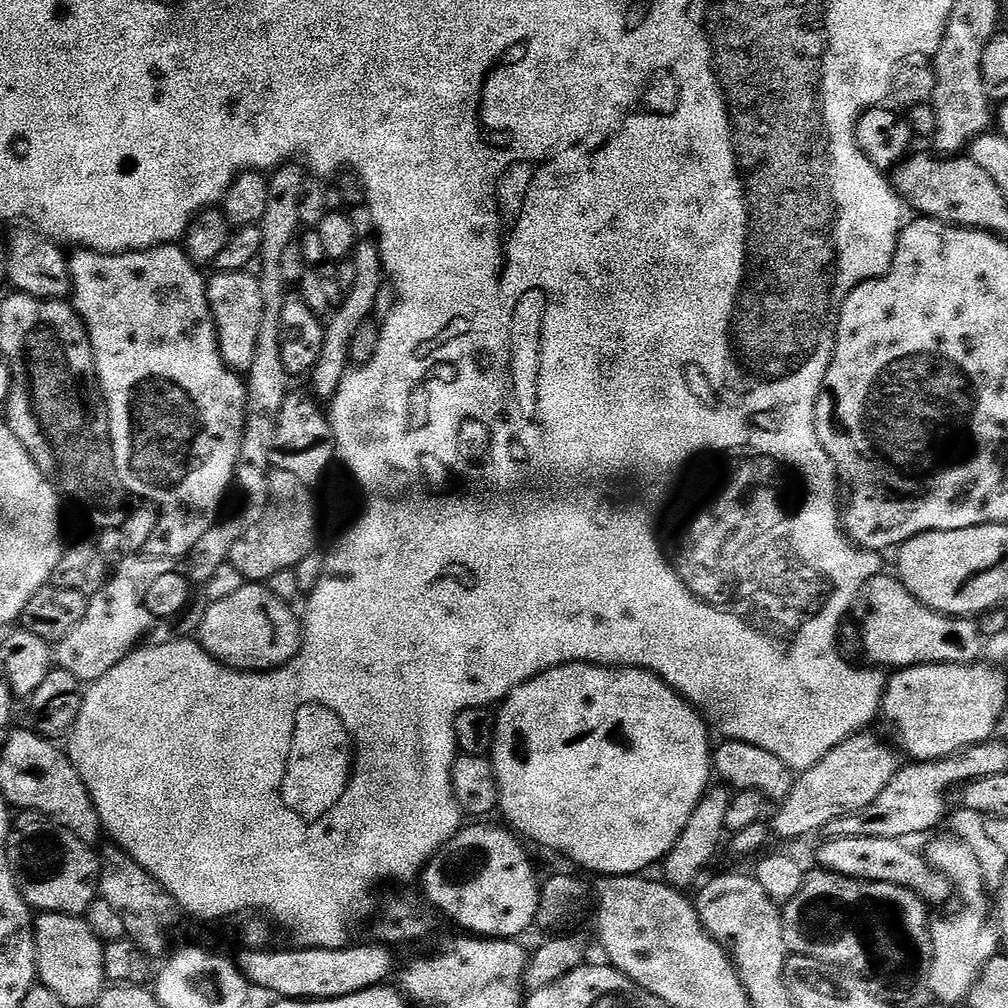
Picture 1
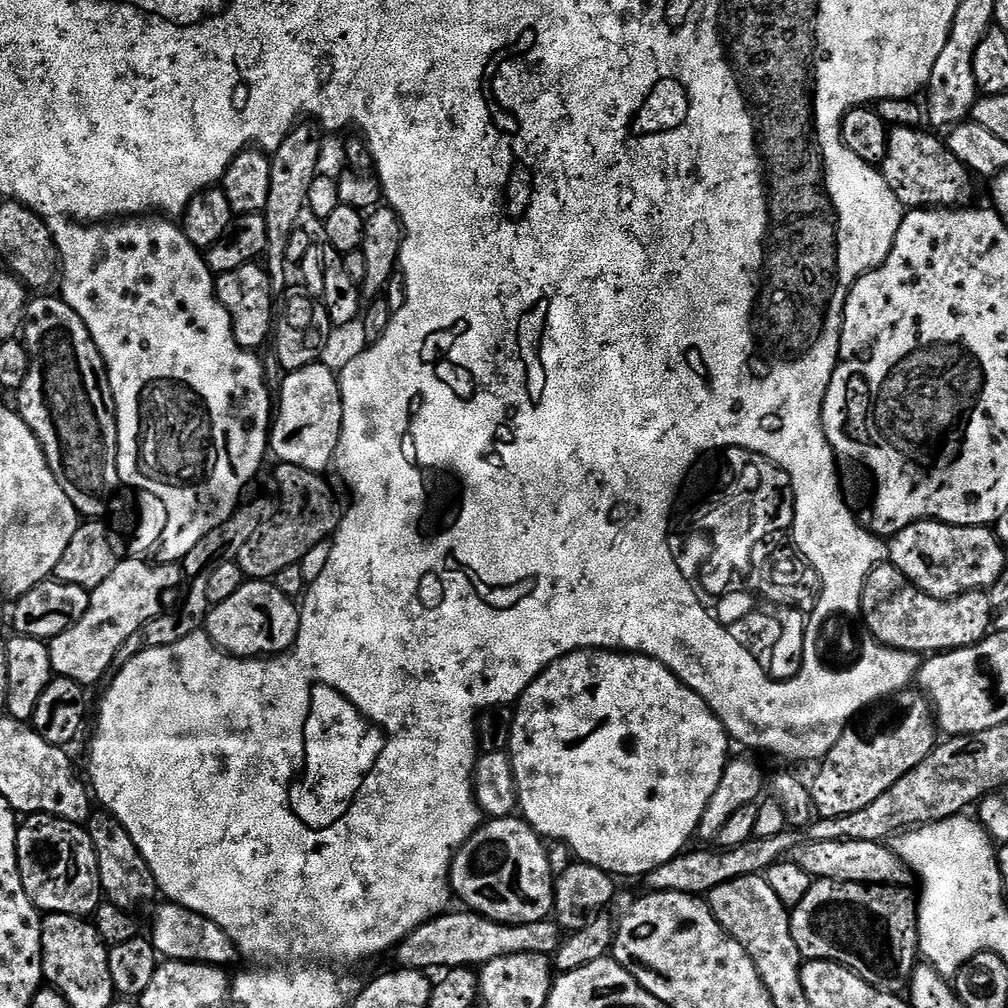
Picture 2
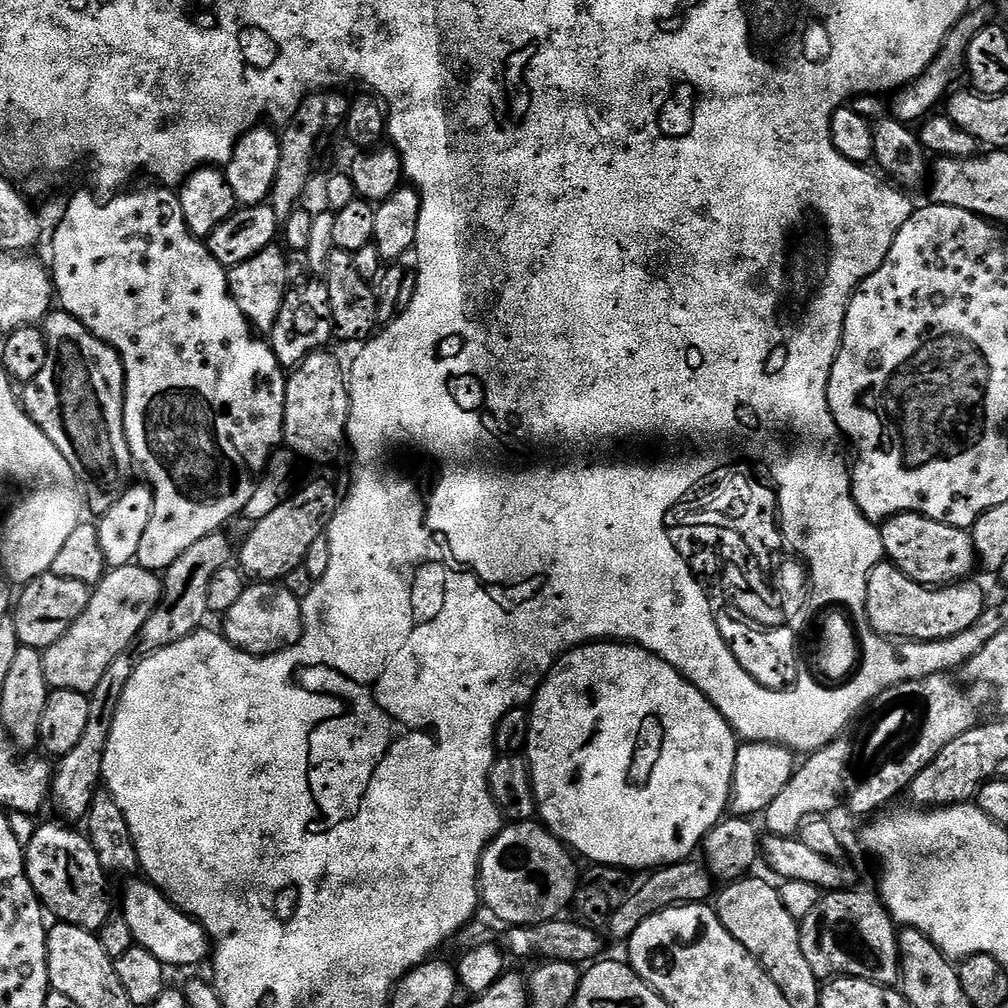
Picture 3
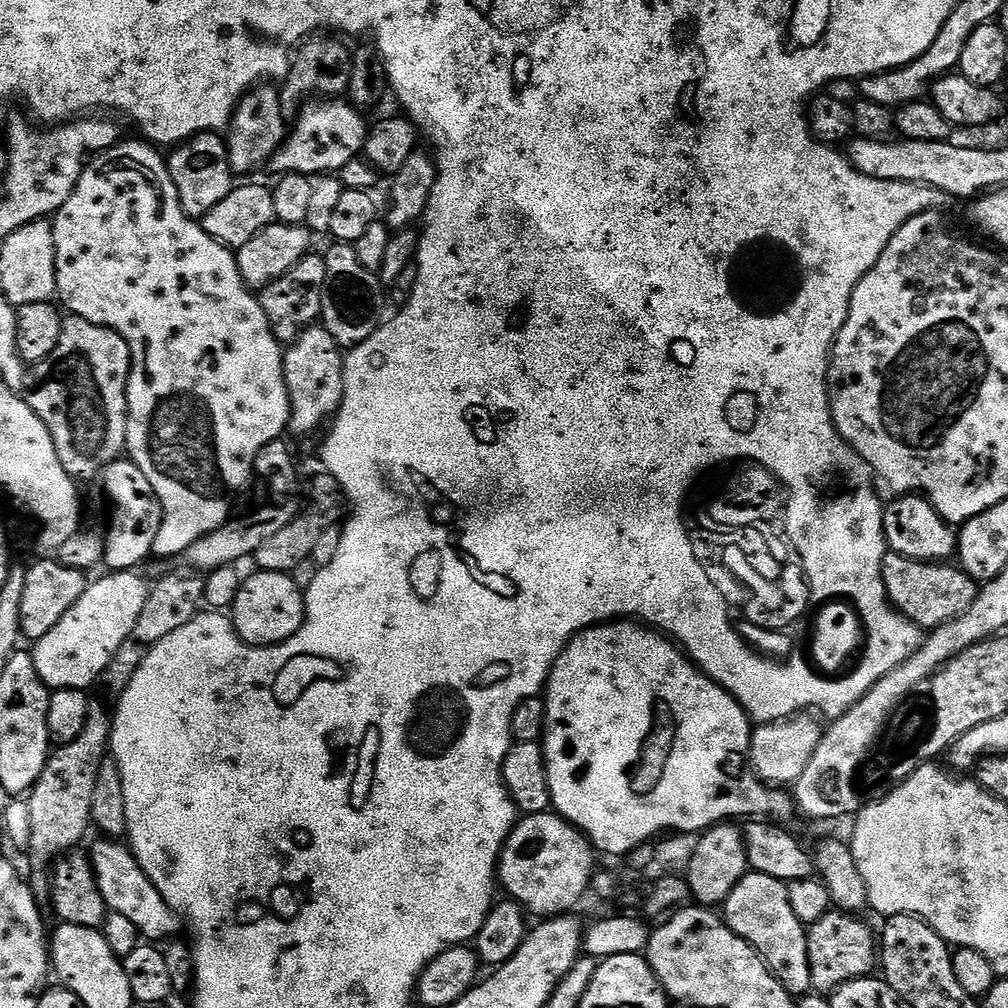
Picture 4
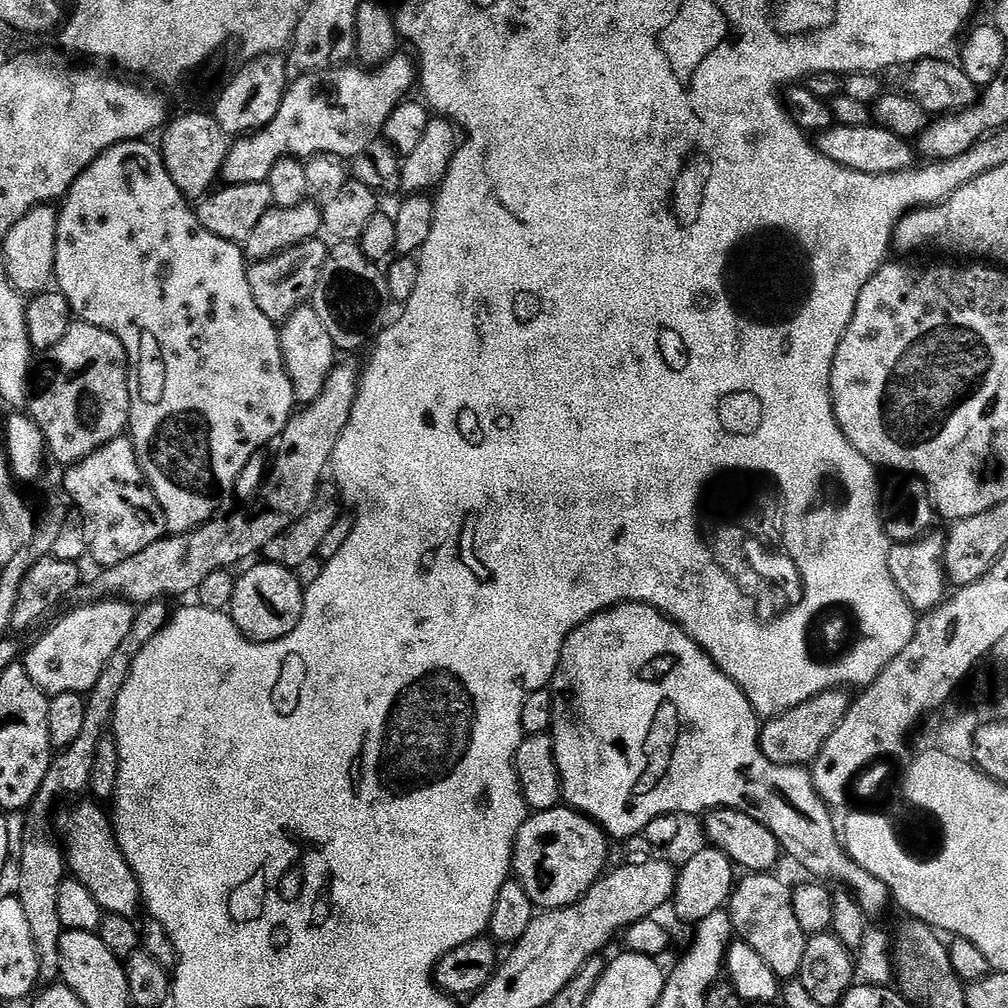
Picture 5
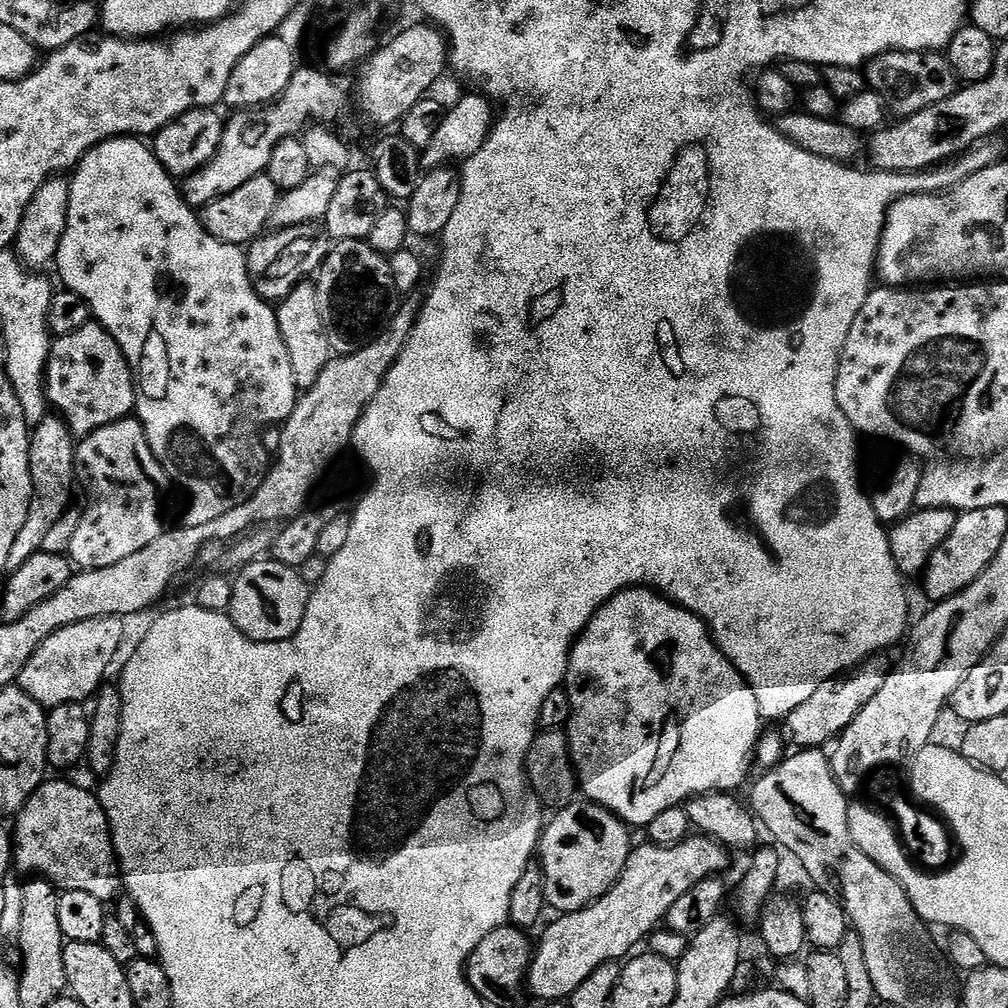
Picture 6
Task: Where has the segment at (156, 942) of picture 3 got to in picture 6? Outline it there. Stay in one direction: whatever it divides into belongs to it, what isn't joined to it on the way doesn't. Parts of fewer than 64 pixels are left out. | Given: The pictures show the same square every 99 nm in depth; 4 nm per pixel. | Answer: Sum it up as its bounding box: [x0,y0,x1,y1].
[14,779,121,902]

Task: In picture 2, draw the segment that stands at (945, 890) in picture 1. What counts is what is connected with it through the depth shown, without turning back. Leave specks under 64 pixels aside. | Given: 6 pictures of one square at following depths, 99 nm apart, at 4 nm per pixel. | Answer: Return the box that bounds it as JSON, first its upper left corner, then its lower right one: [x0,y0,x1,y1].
[790,839,913,886]

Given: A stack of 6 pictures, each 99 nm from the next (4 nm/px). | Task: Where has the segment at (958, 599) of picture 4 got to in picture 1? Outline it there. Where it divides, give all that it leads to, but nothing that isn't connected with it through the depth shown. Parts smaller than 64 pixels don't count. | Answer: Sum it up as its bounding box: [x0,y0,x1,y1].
[858,574,986,670]

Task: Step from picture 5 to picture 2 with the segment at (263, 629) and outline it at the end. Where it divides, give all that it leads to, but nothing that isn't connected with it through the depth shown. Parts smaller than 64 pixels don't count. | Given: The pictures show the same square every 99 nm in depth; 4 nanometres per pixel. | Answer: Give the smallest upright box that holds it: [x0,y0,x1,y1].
[206,580,300,658]

